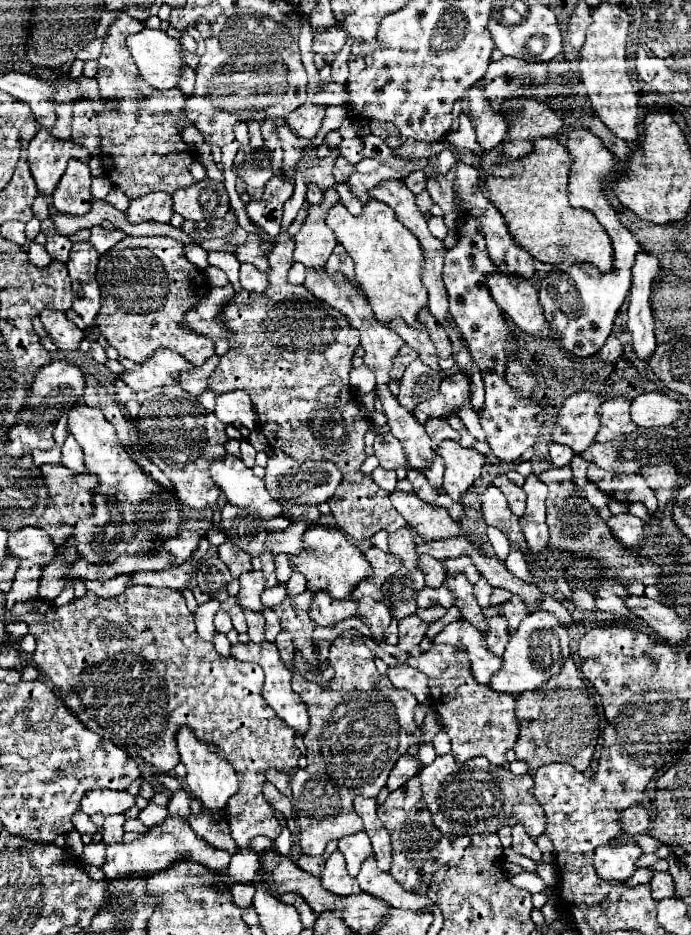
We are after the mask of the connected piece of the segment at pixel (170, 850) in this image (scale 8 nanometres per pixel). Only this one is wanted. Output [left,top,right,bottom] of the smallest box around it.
[101,814,231,880]

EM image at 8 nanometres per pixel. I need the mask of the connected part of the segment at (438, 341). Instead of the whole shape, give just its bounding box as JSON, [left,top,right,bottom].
[417,308,453,358]

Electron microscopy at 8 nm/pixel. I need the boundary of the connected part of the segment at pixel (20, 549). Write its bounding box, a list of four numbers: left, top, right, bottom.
[9,526,57,566]

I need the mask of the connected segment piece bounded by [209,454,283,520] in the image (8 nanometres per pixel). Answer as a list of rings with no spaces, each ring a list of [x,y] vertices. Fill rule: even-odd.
[[[231,454],[215,458],[209,466],[209,474],[229,504],[249,512],[255,510],[263,520],[271,520],[283,514],[283,506],[269,498],[263,480],[257,478],[253,470],[241,462],[241,458]]]

